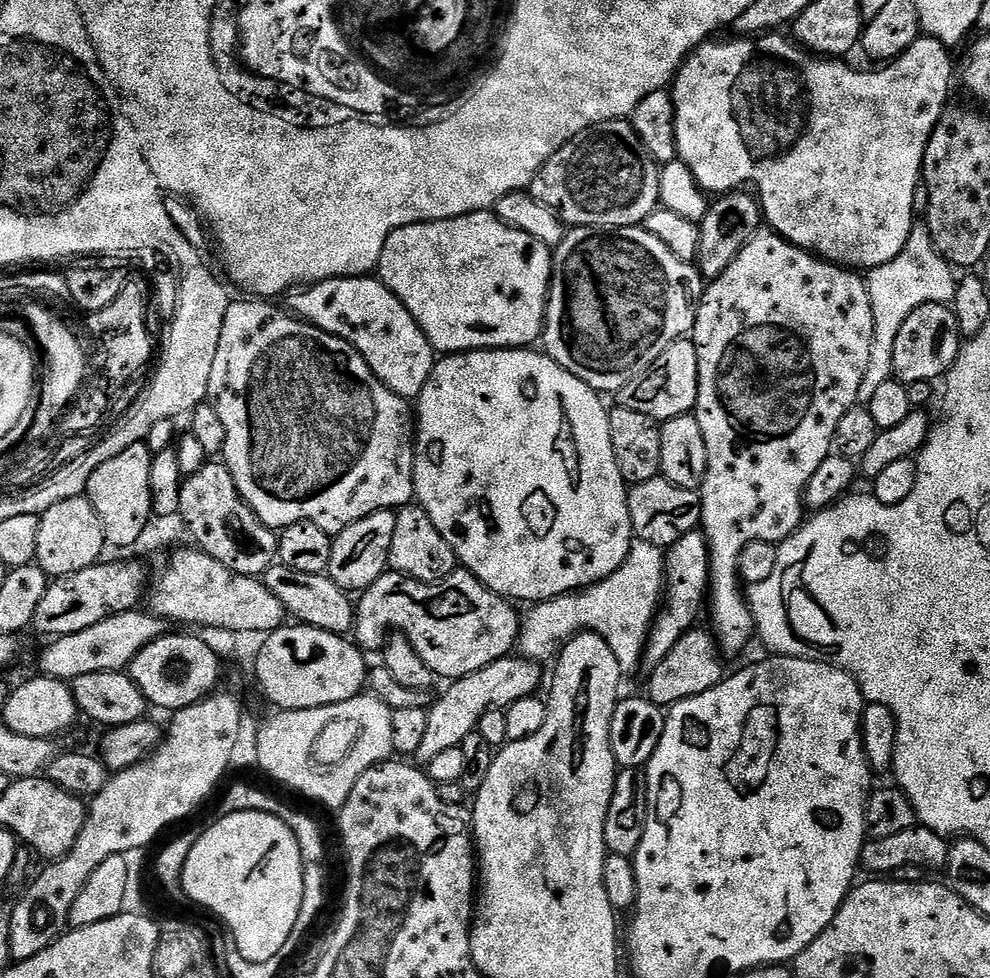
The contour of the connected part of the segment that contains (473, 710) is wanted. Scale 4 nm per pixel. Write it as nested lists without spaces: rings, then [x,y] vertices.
[[[509,654],[498,662],[490,662],[490,666],[482,666],[482,670],[474,670],[474,674],[466,674],[461,680],[451,681],[447,685],[448,689],[441,696],[437,695],[428,708],[426,735],[422,746],[418,746],[415,759],[427,762],[430,758],[438,758],[438,754],[446,750],[459,748],[461,742],[471,732],[475,732],[482,714],[492,708],[507,710],[514,702],[537,695],[541,691],[540,668],[541,665],[533,660]]]

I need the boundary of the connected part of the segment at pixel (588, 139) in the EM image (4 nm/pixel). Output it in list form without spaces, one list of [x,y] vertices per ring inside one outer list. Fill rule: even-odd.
[[[631,119],[602,122],[593,128],[585,128],[562,150],[558,150],[538,170],[532,180],[532,196],[538,198],[550,210],[554,210],[565,225],[577,228],[635,228],[643,225],[644,219],[656,211],[660,203],[661,165],[648,152],[635,132]]]

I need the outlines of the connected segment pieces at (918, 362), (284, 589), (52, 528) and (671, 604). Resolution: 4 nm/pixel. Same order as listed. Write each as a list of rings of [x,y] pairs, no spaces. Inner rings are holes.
[[[927,304],[918,306],[902,330],[898,330],[898,338],[894,342],[894,362],[892,371],[895,379],[901,380],[903,384],[909,385],[914,382],[936,382],[938,378],[947,377],[948,371],[952,369],[952,363],[958,358],[962,347],[962,337],[958,318],[947,304]]]
[[[275,563],[263,577],[266,590],[282,602],[285,613],[293,621],[308,624],[311,628],[326,630],[335,636],[347,637],[354,628],[354,604],[349,593],[334,583],[326,574],[315,576],[314,574],[298,574],[298,570],[290,570],[282,563]]]
[[[87,495],[66,498],[66,502],[50,506],[50,510],[46,510],[39,518],[36,563],[48,577],[78,574],[78,570],[86,570],[103,557],[100,555],[106,551],[106,545],[102,522],[98,522],[98,514]]]
[[[697,530],[690,534],[682,534],[678,542],[674,542],[664,552],[664,599],[660,611],[656,613],[656,621],[648,630],[648,641],[644,647],[642,668],[645,673],[652,673],[678,646],[678,641],[686,633],[697,627],[700,607],[705,607],[706,597],[710,592],[712,575],[710,574],[710,550],[708,540],[703,531]]]

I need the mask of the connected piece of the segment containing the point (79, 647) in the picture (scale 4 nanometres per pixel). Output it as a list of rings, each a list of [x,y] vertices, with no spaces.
[[[133,610],[114,614],[98,626],[90,626],[90,630],[78,630],[78,634],[57,636],[52,644],[40,656],[39,671],[54,680],[70,682],[82,674],[98,674],[99,672],[122,672],[131,665],[132,659],[158,637],[165,635],[166,624],[151,611]]]

